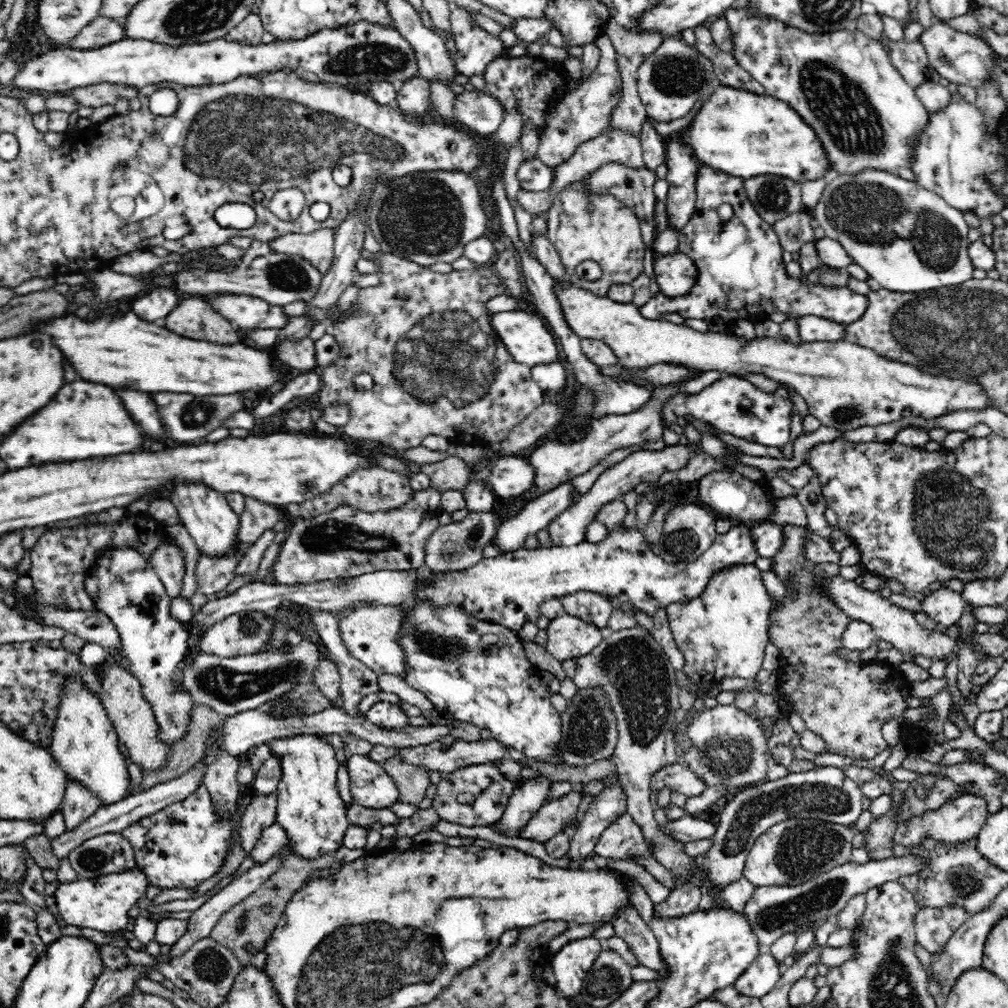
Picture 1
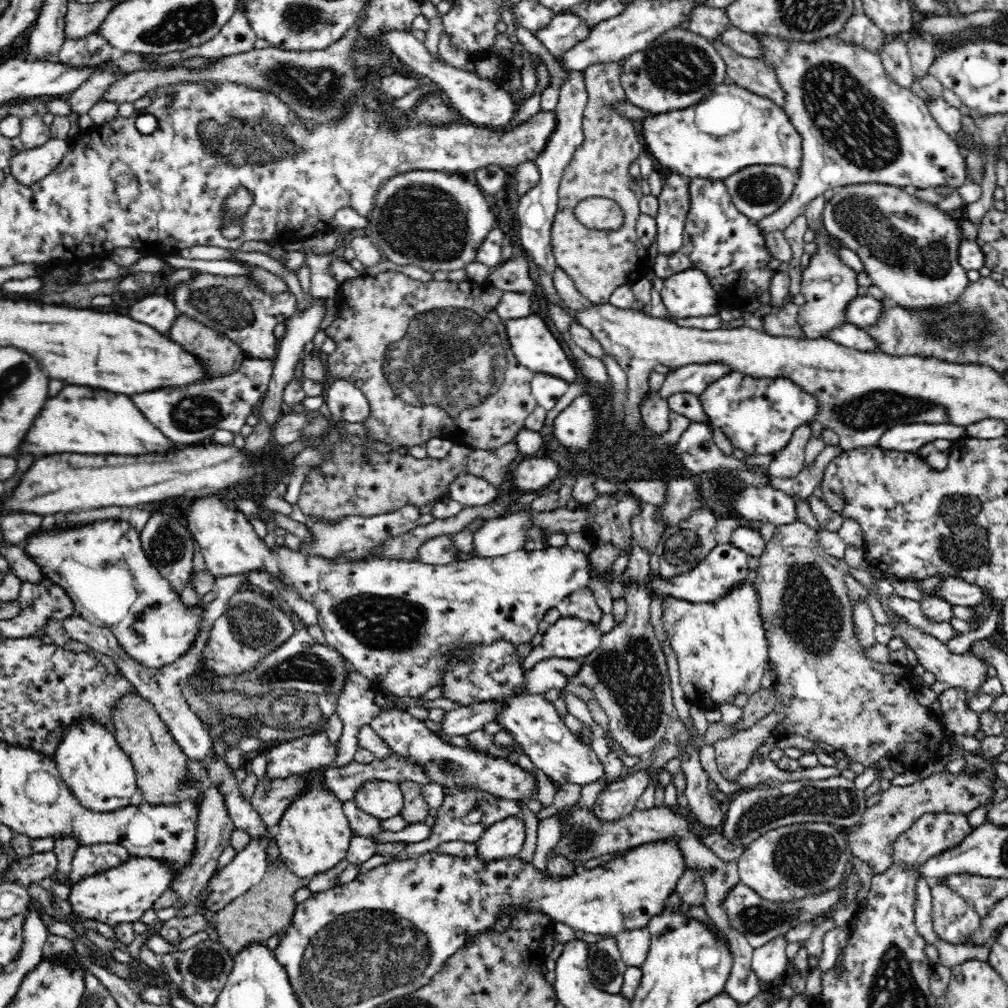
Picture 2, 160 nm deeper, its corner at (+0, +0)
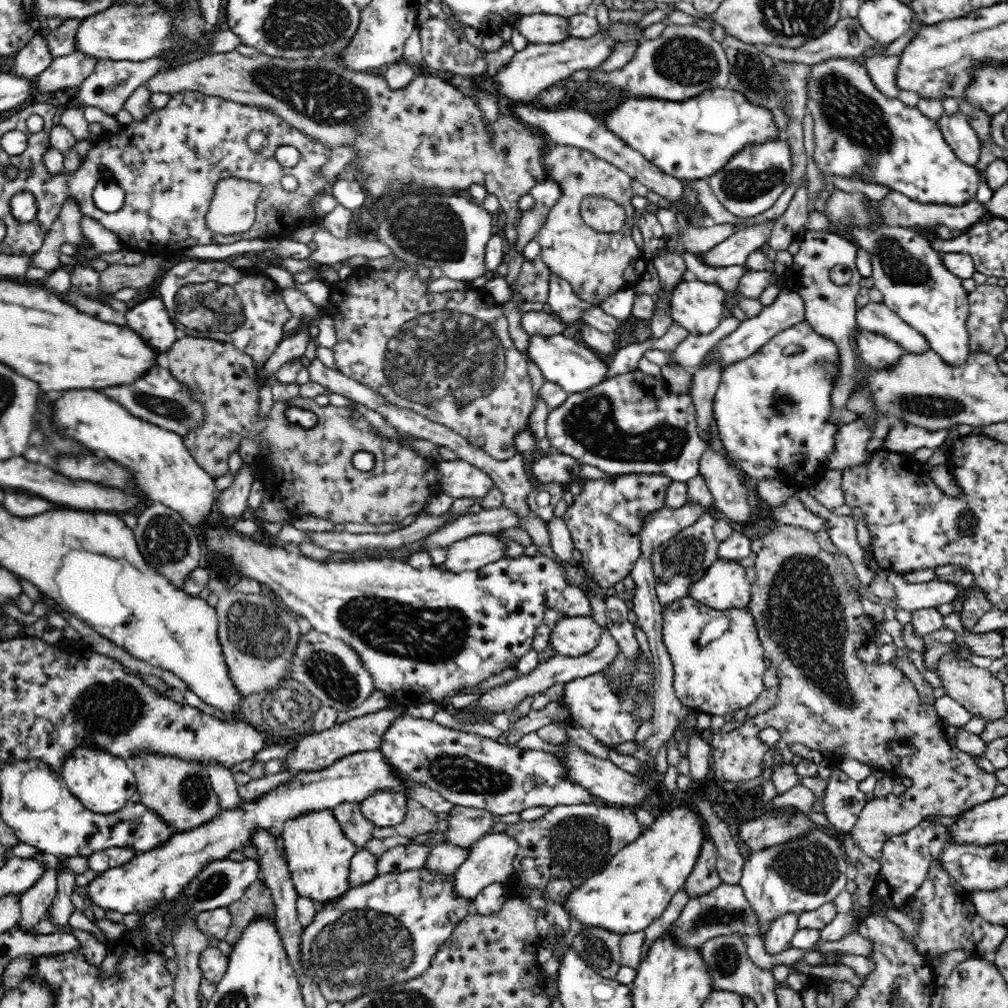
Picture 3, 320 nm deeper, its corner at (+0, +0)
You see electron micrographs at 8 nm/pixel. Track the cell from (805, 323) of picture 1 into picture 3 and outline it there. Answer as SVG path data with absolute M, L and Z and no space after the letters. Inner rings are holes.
M862 330L857 337L858 352L872 369L894 366L905 353L898 343L888 337Z

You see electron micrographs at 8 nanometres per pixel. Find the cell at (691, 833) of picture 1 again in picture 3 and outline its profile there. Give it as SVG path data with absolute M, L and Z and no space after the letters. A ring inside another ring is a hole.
M590 804L558 805L549 809L542 817L532 821L518 821L508 825L502 833L516 840L516 854L512 860L512 874L503 886L506 900L521 899L524 901L528 889L538 889L543 895L552 880L572 880L578 878L586 881L610 862L610 859L627 844L636 840L643 829L636 821L635 811L626 807L600 806Z

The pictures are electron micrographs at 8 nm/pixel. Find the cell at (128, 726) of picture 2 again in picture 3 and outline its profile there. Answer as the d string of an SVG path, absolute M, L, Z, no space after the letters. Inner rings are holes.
M152 754L134 755L127 763L135 774L140 803L154 811L166 825L174 827L176 832L202 826L221 811L218 795L204 766Z

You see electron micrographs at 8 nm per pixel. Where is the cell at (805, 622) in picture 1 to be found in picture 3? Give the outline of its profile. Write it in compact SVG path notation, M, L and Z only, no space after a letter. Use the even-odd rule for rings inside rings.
M779 524L764 536L763 543L754 562L757 577L751 586L748 609L756 623L764 656L778 672L778 696L775 705L764 714L752 717L730 732L722 730L709 734L714 776L720 782L734 783L756 778L760 774L766 752L780 748L788 756L788 747L803 744L811 750L818 750L832 766L838 766L843 758L853 758L874 770L881 770L884 775L911 778L914 784L907 788L903 796L896 797L890 792L880 798L876 797L872 802L866 802L850 832L855 843L868 856L878 861L883 855L883 846L887 840L906 834L926 817L956 817L972 806L992 800L994 788L999 784L995 775L986 773L970 755L950 745L944 733L944 720L935 705L922 702L918 690L902 668L894 662L879 665L862 662L856 657L856 652L863 649L866 643L877 640L879 625L864 613L853 587L839 569L834 557L820 548L816 534L803 528ZM770 726L776 728L781 736L774 744L766 744L756 737L760 730ZM888 742L906 744L914 752L906 758L900 758L886 751Z

